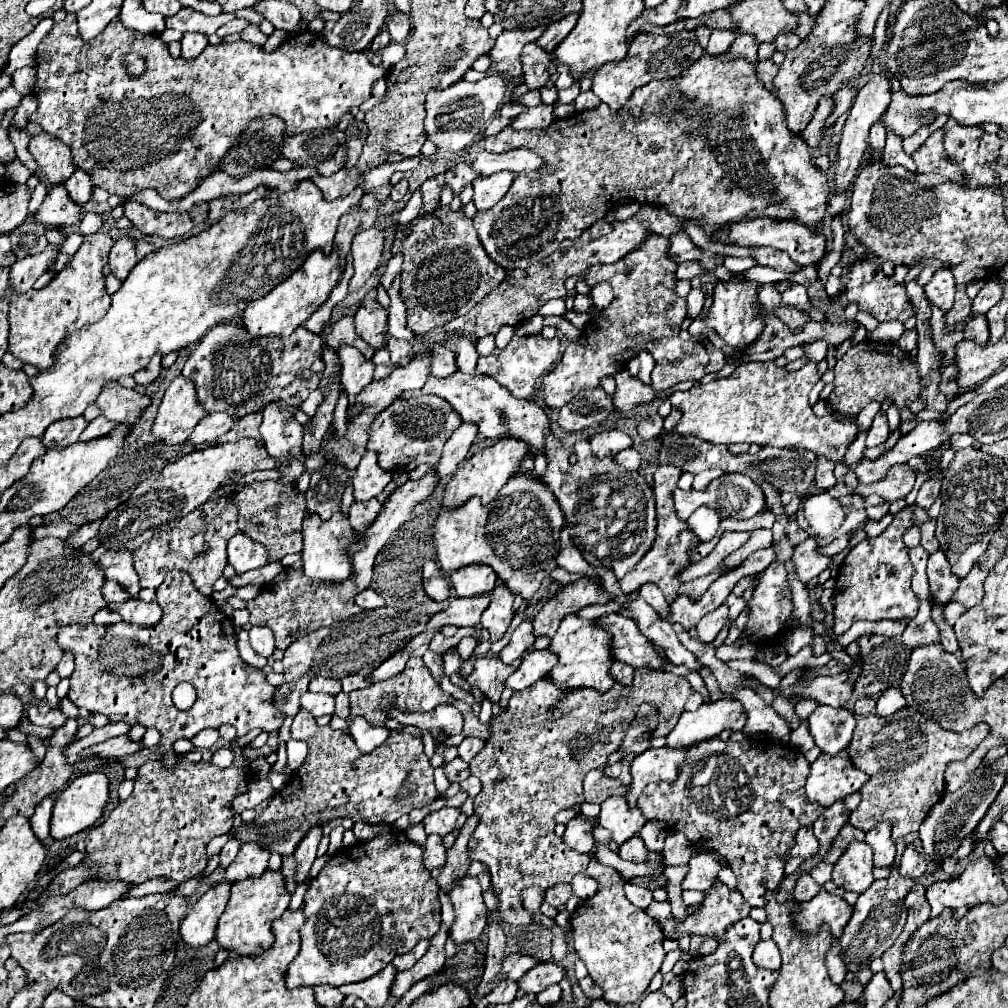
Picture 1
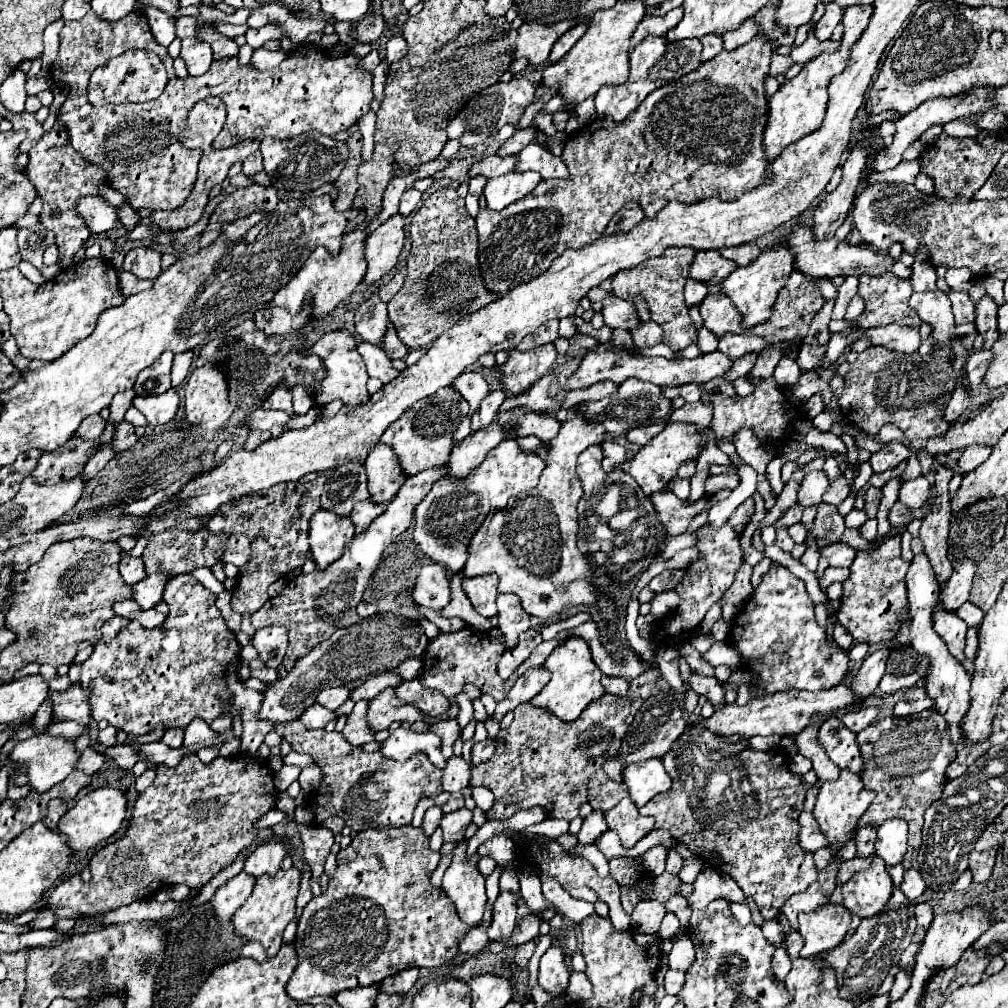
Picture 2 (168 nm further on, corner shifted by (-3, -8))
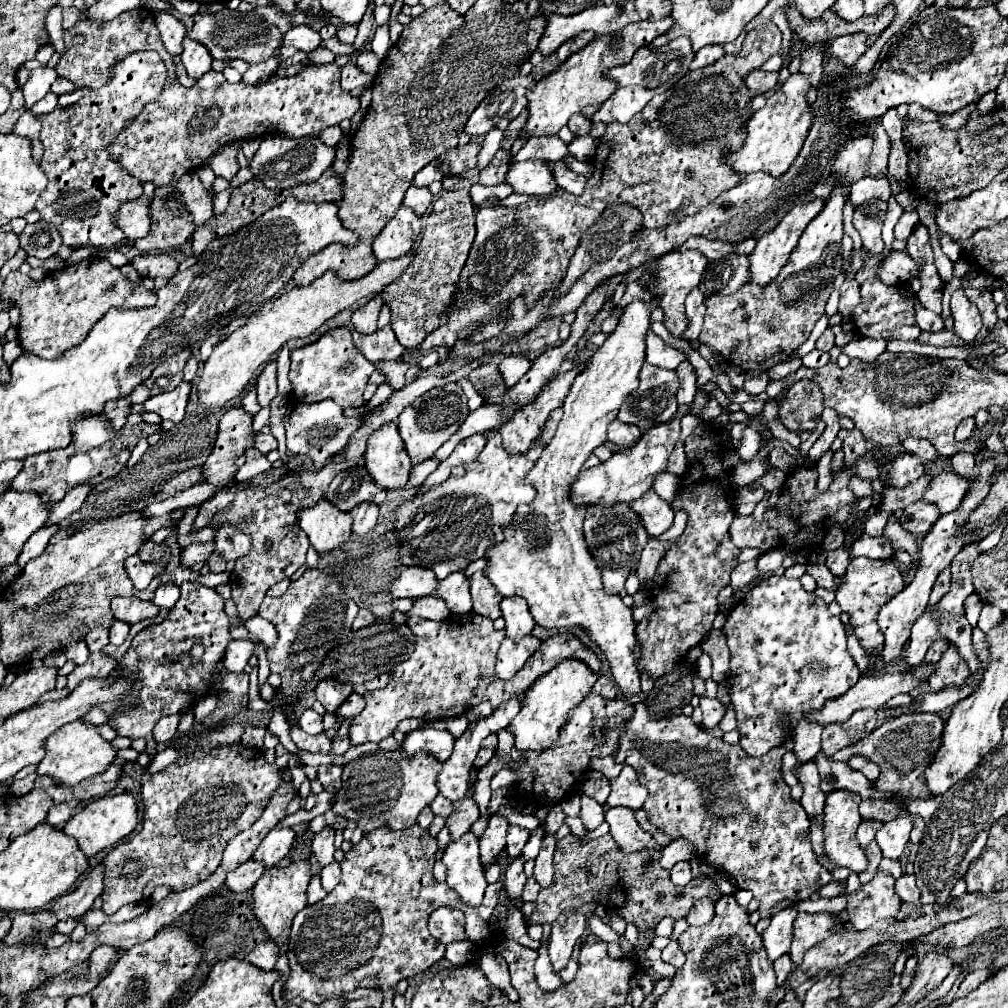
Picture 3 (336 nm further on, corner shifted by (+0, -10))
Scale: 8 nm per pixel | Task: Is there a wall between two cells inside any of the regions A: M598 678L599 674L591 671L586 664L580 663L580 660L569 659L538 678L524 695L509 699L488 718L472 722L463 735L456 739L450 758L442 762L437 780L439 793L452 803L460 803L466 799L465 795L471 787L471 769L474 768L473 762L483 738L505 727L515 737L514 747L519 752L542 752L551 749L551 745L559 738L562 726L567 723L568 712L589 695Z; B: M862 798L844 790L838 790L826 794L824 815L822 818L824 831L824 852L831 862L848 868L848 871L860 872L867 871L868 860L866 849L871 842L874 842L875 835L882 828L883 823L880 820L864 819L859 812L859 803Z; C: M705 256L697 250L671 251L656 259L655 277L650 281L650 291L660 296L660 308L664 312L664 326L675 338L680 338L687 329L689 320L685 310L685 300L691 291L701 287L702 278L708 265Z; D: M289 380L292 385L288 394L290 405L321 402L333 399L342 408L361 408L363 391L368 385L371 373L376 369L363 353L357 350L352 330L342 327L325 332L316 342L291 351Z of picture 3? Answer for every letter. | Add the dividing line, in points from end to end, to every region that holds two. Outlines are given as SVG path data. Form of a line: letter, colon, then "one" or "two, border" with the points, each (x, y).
A: two, border (523, 695), (519, 704), (519, 710), (506, 726)
B: two, border (864, 819), (857, 826), (855, 836), (856, 840), (865, 849)
C: one
D: one

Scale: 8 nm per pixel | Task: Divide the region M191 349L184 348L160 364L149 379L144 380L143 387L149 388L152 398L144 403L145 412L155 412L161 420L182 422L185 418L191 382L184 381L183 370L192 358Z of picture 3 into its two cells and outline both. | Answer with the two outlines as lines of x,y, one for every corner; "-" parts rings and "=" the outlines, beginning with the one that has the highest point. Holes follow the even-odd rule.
184,348
182,352
178,352
160,364
149,379
144,380
143,387
149,388
150,394
156,396
169,392
179,386
179,383
184,381
183,370
187,362
192,358
191,349
=
182,381
174,390
152,396
144,403
144,411
157,413
161,420
182,422
186,415
185,411
189,402
191,387
191,382

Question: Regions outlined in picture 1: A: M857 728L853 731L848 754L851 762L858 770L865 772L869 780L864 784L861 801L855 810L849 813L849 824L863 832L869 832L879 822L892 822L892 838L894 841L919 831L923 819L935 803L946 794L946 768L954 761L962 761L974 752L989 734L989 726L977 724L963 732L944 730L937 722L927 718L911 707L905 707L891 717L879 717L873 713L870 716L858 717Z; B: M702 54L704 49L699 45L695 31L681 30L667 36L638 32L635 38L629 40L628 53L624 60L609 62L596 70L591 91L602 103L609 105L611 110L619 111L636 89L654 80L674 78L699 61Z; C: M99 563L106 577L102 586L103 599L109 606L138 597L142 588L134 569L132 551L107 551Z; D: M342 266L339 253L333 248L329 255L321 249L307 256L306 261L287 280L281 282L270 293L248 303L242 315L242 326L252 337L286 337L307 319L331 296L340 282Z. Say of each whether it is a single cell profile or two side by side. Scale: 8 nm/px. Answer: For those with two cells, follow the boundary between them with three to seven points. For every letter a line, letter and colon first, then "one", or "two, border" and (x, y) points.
A: one
B: one
C: two, border (106, 579), (115, 580), (132, 597)
D: one

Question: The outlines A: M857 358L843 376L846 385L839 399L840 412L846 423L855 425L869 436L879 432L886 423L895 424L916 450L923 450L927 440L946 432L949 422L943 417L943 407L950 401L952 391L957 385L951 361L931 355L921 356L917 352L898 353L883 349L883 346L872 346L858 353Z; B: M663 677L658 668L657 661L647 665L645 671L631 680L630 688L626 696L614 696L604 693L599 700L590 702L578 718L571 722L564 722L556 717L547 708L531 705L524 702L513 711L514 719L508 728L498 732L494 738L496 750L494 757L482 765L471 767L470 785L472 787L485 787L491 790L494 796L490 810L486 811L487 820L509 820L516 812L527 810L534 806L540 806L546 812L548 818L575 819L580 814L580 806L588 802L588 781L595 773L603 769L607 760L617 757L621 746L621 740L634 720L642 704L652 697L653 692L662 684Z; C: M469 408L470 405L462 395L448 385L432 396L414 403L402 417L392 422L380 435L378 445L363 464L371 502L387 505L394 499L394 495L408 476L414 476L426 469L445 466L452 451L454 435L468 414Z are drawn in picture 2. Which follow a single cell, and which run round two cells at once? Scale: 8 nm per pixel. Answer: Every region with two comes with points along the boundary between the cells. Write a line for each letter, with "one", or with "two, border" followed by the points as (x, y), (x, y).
A: one
B: one
C: two, border (379, 443), (386, 444), (390, 448), (397, 460), (398, 467), (407, 476)

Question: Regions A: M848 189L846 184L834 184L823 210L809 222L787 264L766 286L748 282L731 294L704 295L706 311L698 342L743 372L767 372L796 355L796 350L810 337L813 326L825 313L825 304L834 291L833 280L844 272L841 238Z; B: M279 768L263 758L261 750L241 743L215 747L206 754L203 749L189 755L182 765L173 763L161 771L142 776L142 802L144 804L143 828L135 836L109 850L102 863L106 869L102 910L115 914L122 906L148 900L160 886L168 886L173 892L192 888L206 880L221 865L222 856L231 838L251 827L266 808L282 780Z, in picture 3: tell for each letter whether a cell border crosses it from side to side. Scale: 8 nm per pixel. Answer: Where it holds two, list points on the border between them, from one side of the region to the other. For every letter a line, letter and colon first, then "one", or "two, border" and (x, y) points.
A: one
B: one

